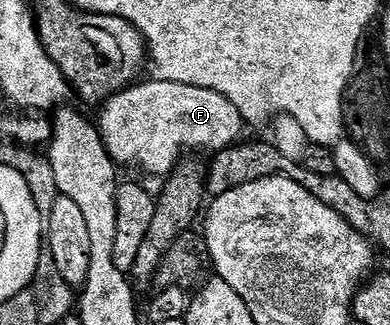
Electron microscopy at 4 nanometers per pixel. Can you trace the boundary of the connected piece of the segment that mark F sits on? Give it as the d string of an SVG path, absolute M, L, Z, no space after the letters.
M150 81L143 82L140 86L128 85L118 94L111 95L102 103L100 110L103 111L100 112L99 118L97 117L99 135L103 138L109 156L120 167L136 166L147 174L166 176L179 165L184 156L190 155L187 154L190 150L218 152L236 145L242 139L239 137L245 129L243 117L225 95L219 94L216 90L197 88L180 82Z

